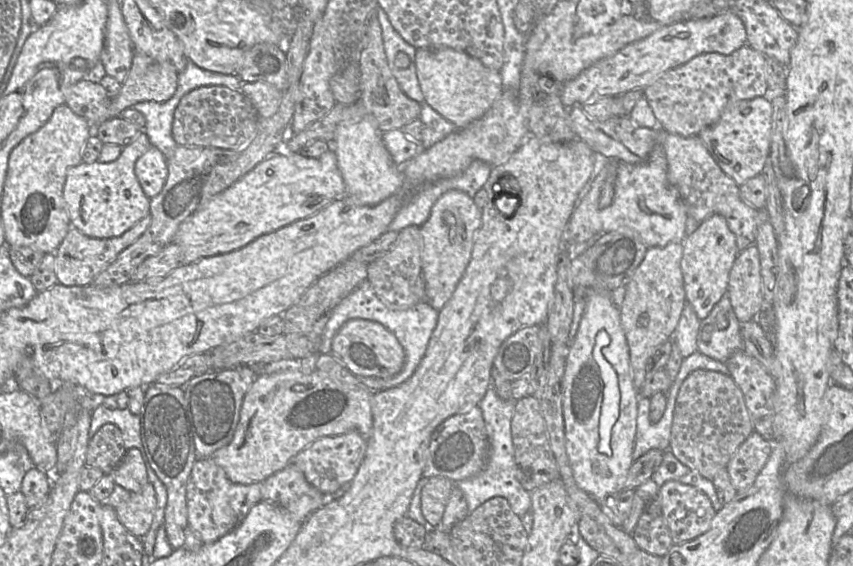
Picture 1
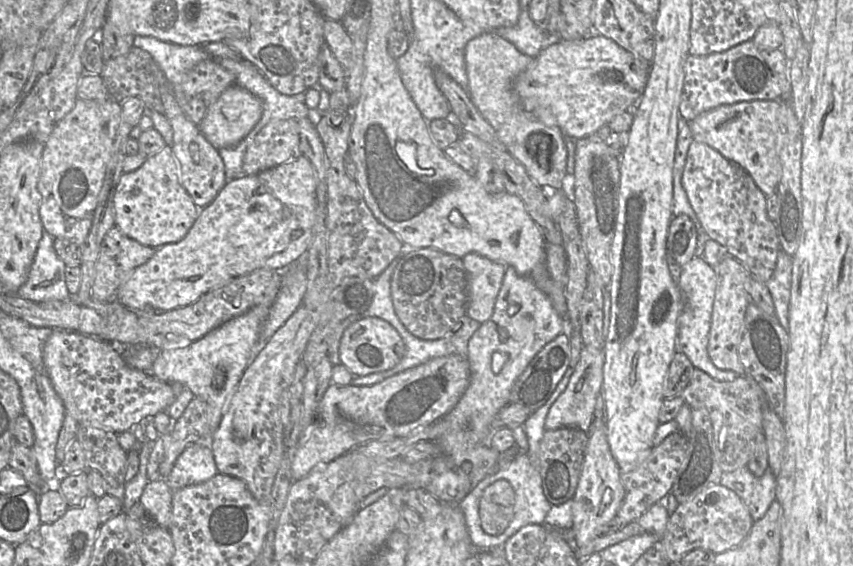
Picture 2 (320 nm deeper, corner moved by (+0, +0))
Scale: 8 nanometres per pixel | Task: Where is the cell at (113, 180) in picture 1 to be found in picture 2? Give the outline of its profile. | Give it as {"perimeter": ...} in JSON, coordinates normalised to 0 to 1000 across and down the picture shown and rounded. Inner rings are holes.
{"perimeter":[[[197,256],[172,276],[158,302],[142,309],[134,337],[132,362],[135,399],[148,417],[182,440],[213,424],[234,373],[210,320],[210,292]]]}

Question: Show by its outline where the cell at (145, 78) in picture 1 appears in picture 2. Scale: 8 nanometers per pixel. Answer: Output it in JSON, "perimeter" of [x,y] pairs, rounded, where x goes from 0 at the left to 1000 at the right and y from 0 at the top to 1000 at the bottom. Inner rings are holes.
{"perimeter":[[[91,175],[86,193],[63,224],[50,254],[48,300],[43,334],[48,345],[46,382],[50,405],[63,420],[77,420],[88,429],[98,429],[108,399],[110,373],[121,334],[129,265],[142,210],[141,178]]]}

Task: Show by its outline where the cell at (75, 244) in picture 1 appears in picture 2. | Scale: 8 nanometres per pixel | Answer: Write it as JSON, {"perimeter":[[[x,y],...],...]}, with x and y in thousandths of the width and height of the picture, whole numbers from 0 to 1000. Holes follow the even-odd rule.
{"perimeter":[[[137,399],[130,401],[118,428],[106,527],[135,530],[138,507],[159,472],[174,461],[181,443],[182,438],[148,417]]]}

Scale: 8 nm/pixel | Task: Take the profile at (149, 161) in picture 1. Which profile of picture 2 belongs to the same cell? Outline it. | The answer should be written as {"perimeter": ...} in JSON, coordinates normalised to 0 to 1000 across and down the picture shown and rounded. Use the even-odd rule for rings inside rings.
{"perimeter":[[[200,164],[191,166],[192,203],[203,228],[200,263],[210,292],[210,320],[232,367],[246,360],[267,320],[257,267],[237,237],[233,221],[225,217],[213,198]]]}

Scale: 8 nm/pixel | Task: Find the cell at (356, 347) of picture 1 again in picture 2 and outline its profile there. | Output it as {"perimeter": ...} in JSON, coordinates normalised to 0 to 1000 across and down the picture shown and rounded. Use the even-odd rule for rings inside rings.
{"perimeter":[[[428,560],[413,571],[402,588],[397,611],[400,643],[415,664],[449,657],[465,645],[475,625],[474,604],[465,583],[454,567]]]}

